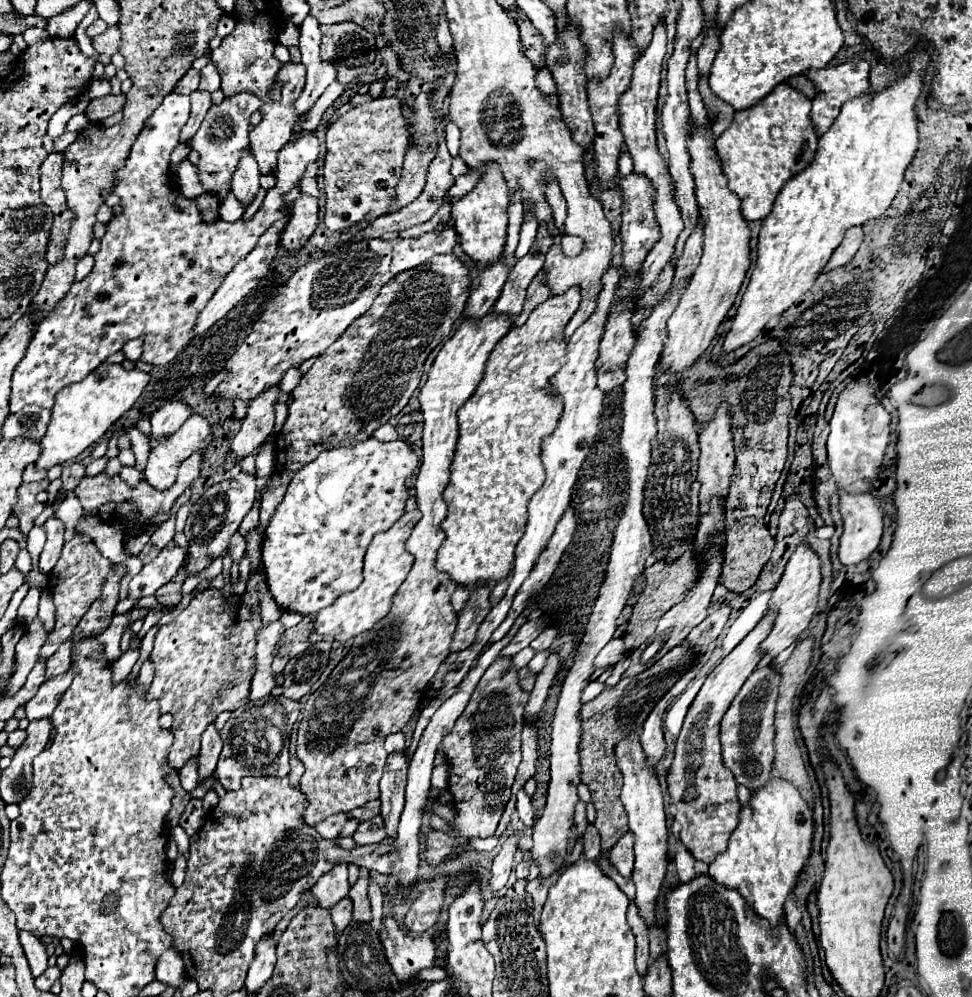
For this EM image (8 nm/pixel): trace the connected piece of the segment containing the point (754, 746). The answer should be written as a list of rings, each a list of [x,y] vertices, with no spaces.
[[[773,666],[757,668],[753,676],[743,684],[739,694],[735,696],[731,708],[721,720],[721,746],[723,746],[723,762],[733,772],[737,784],[753,790],[759,790],[767,784],[773,772],[775,758],[775,700],[779,696],[779,672]]]

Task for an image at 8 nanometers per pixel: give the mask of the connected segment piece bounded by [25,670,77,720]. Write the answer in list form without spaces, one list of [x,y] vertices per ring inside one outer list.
[[[71,670],[71,672],[63,674],[63,676],[57,676],[57,678],[47,680],[47,682],[39,688],[37,696],[27,702],[27,706],[25,706],[27,718],[29,718],[29,720],[49,718],[49,716],[53,714],[55,706],[61,702],[65,690],[71,686],[71,682],[73,682],[75,676],[77,676],[77,672]]]

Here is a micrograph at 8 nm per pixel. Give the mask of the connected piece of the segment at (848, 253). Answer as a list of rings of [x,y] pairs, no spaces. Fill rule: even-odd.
[[[855,226],[855,228],[851,228],[851,230],[847,230],[843,242],[841,242],[839,248],[833,252],[833,256],[831,256],[831,260],[827,262],[825,270],[829,272],[829,270],[835,270],[835,268],[839,268],[839,266],[845,266],[845,264],[857,254],[861,242],[863,242],[863,228],[861,228],[861,226]]]

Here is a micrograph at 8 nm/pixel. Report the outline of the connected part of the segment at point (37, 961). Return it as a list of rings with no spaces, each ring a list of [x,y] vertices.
[[[21,932],[19,938],[21,938],[21,946],[23,946],[25,956],[27,956],[27,960],[29,960],[29,966],[31,966],[33,976],[35,976],[35,978],[41,976],[41,974],[47,970],[47,960],[49,960],[49,956],[47,956],[47,952],[45,952],[45,946],[41,944],[39,938],[31,936],[29,932]]]

